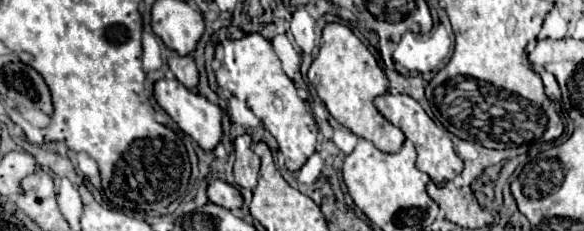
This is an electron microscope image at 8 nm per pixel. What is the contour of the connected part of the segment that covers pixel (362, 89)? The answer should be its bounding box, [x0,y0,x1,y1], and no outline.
[309,23,405,153]

